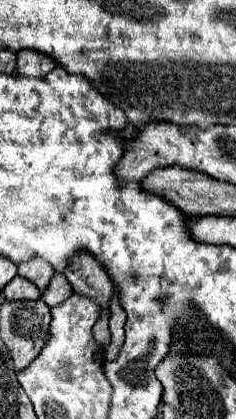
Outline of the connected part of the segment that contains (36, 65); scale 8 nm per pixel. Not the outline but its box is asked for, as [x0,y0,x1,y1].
[16,49,56,77]

